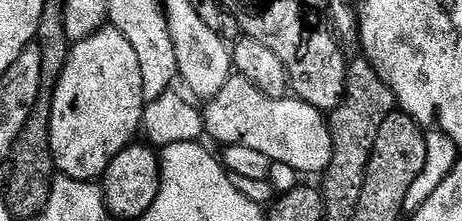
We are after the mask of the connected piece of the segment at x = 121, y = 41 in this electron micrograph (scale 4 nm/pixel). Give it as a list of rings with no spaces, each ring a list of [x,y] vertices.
[[[106,24],[103,28],[88,36],[83,41],[76,42],[69,50],[67,65],[64,67],[63,75],[57,84],[56,91],[53,93],[52,101],[52,121],[51,121],[51,141],[54,166],[66,177],[73,178],[76,181],[91,183],[93,179],[102,178],[107,167],[112,163],[115,155],[123,150],[129,144],[134,142],[134,137],[142,128],[143,113],[147,102],[143,95],[143,79],[140,70],[139,57],[131,43],[127,42],[126,36],[111,24]]]

